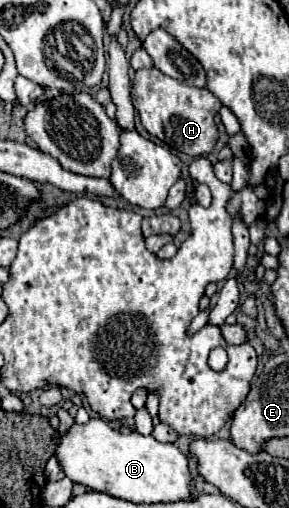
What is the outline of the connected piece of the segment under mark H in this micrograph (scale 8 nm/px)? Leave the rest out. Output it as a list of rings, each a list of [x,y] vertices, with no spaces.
[[[156,67],[142,69],[136,71],[134,77],[134,107],[140,113],[144,129],[160,141],[166,141],[176,151],[186,155],[206,155],[214,151],[218,141],[216,115],[222,103],[208,89],[188,87],[168,75],[162,75]]]

